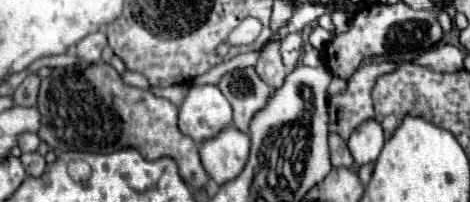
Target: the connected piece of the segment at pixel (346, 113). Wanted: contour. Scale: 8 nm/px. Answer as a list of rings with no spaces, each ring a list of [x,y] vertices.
[[[401,61],[365,63],[347,81],[347,89],[329,97],[329,131],[341,139],[349,139],[355,127],[373,117],[371,89],[381,75],[393,73]]]

